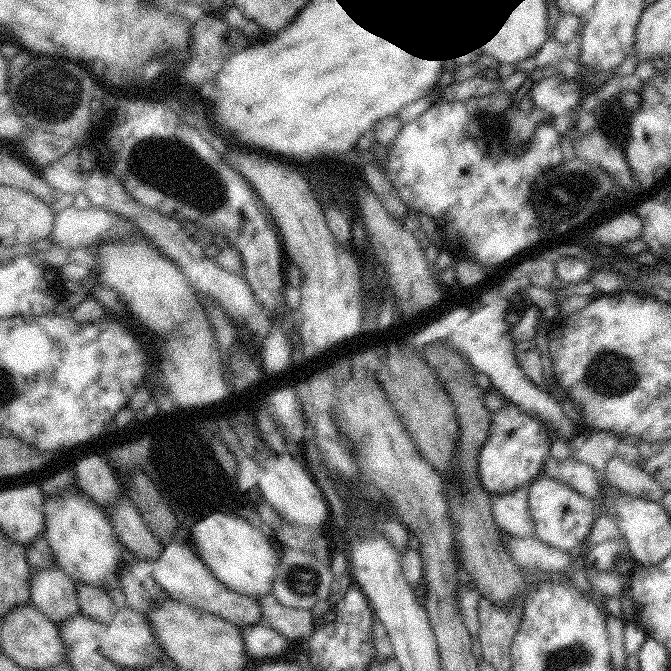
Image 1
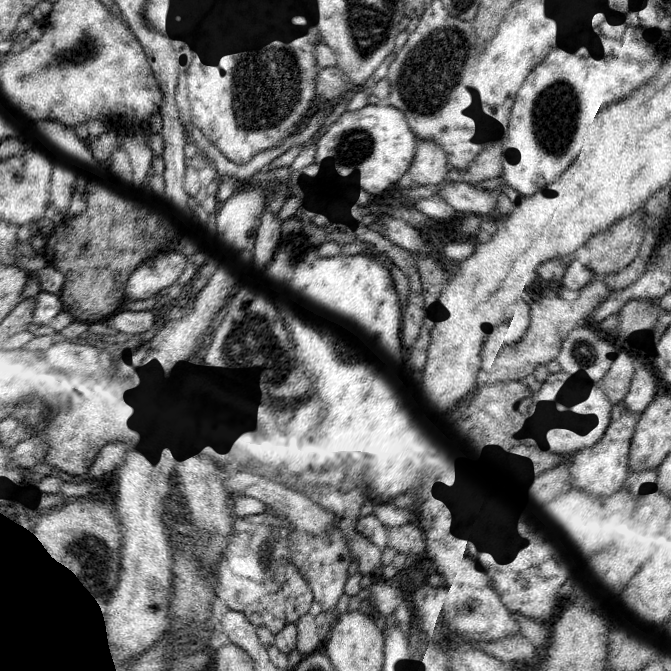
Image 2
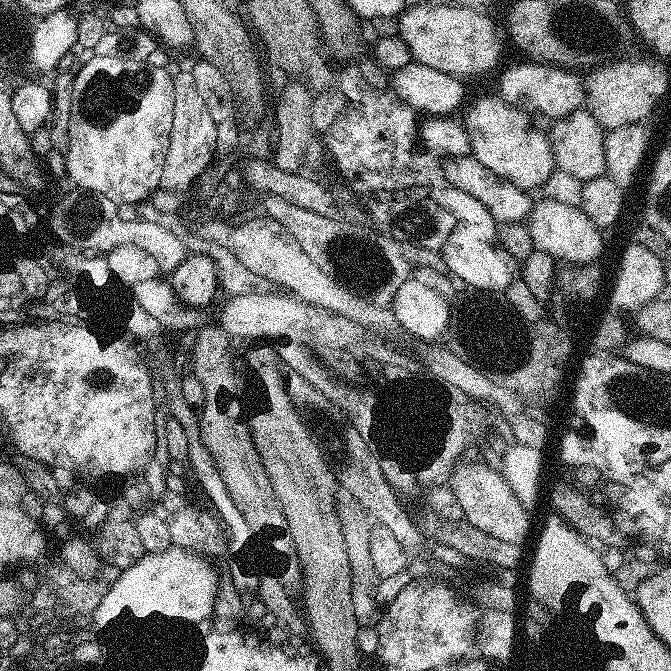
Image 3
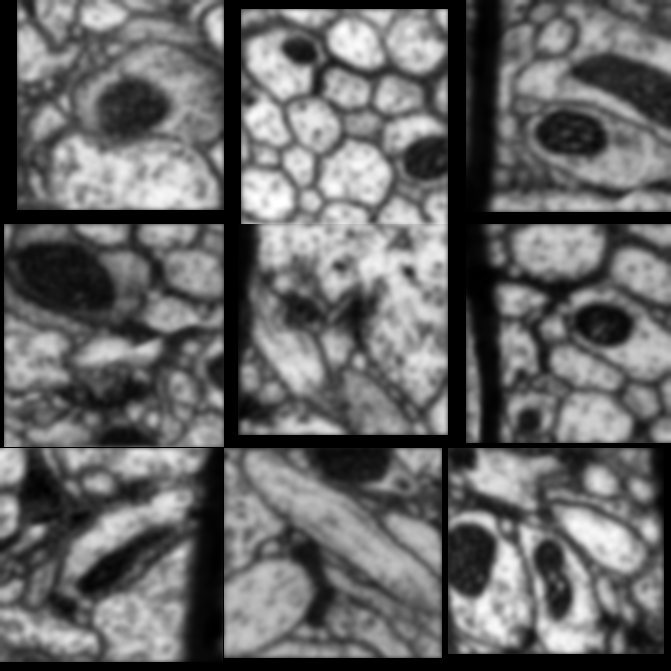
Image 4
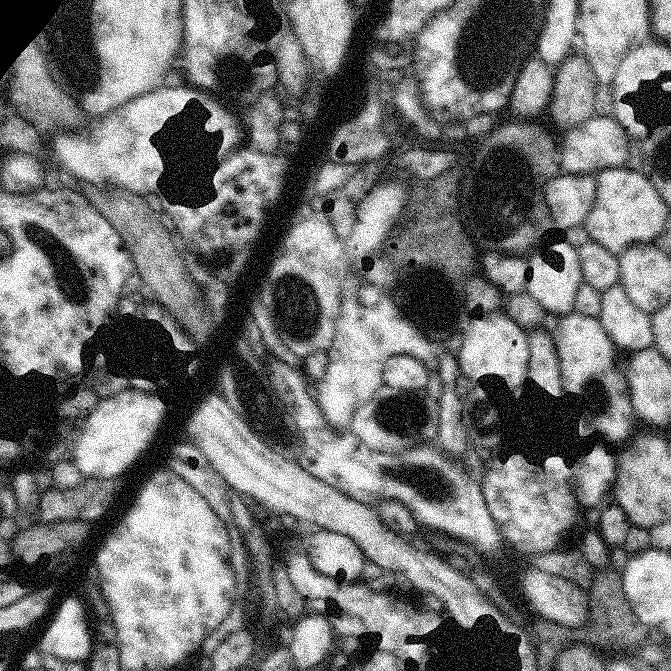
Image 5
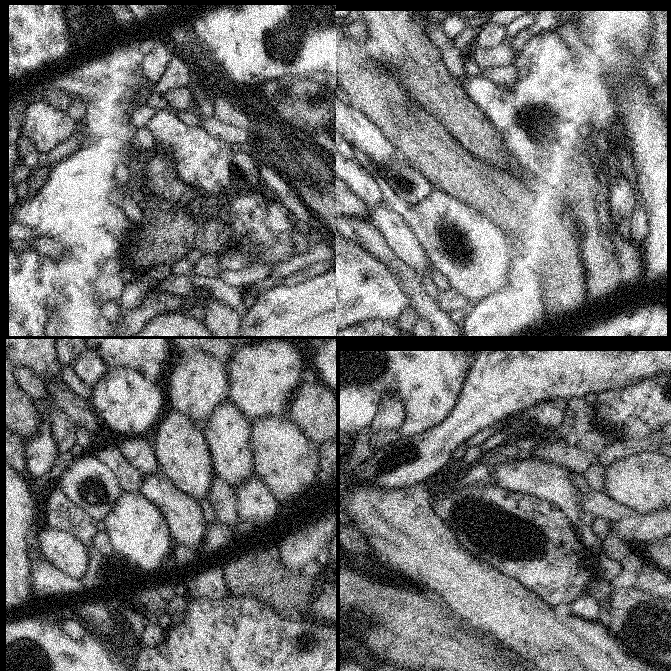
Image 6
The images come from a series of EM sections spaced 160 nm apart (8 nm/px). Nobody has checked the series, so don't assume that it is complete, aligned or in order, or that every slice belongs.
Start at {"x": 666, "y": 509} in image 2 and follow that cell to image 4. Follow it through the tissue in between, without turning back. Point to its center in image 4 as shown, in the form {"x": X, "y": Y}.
{"x": 299, "y": 162}

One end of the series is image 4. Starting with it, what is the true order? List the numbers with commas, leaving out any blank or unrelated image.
4, 5, 3, 1, 6, 2

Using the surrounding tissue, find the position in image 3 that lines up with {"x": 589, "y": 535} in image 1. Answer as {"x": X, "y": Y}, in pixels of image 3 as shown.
{"x": 113, "y": 239}

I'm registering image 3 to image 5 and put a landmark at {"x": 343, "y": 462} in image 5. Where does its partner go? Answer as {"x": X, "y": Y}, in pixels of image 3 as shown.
{"x": 288, "y": 296}

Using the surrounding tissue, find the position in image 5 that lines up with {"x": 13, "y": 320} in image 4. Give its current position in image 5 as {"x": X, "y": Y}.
{"x": 434, "y": 232}

